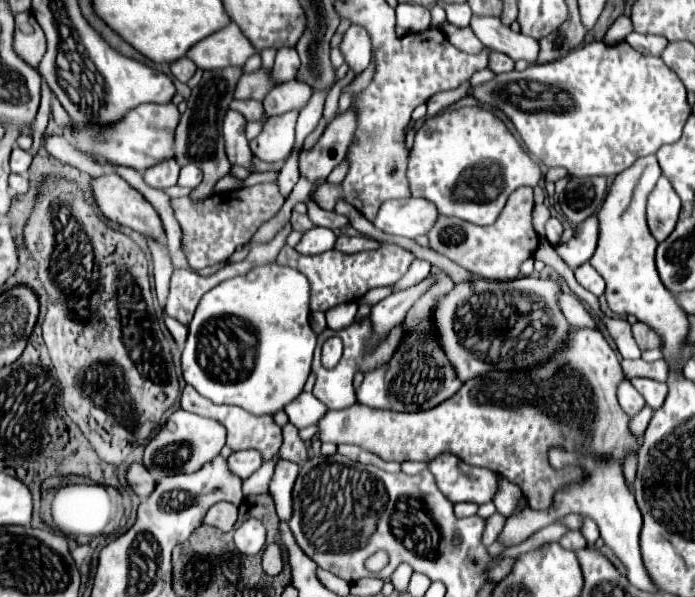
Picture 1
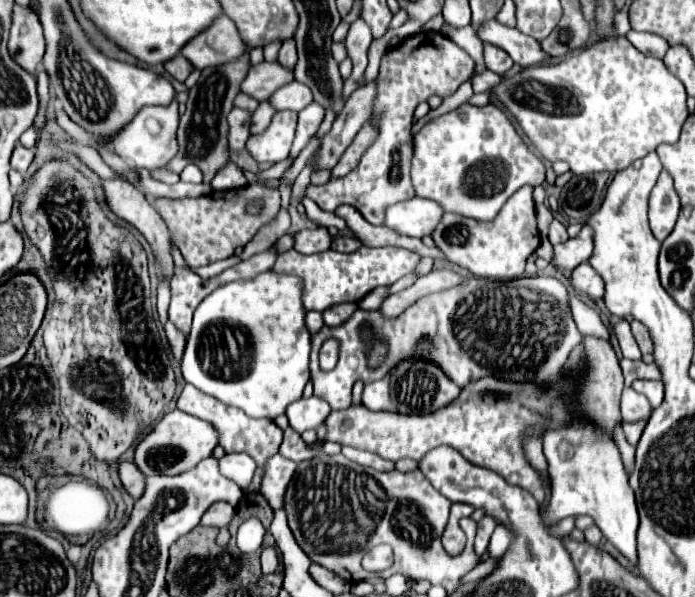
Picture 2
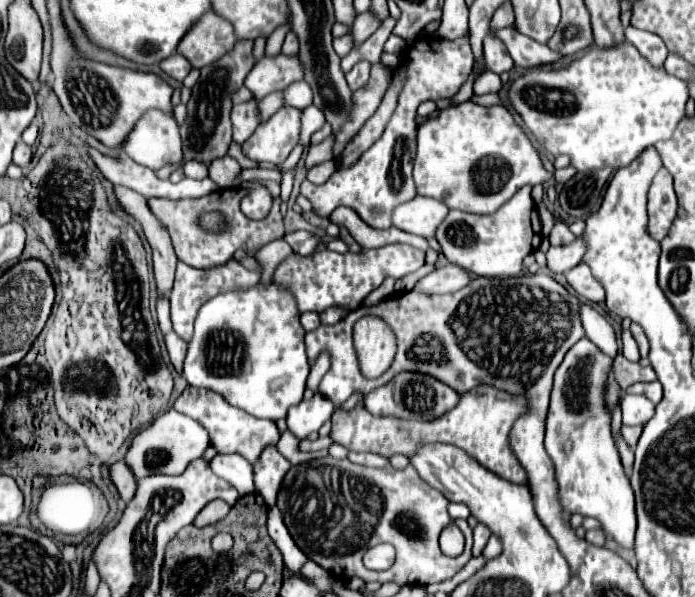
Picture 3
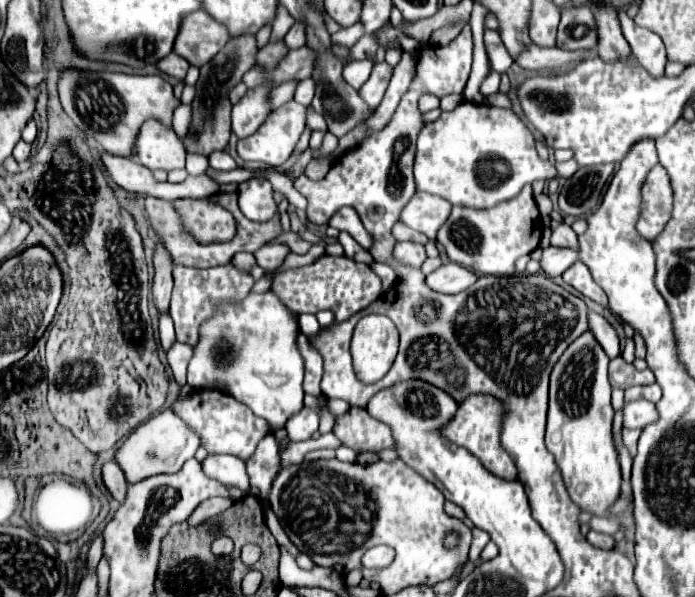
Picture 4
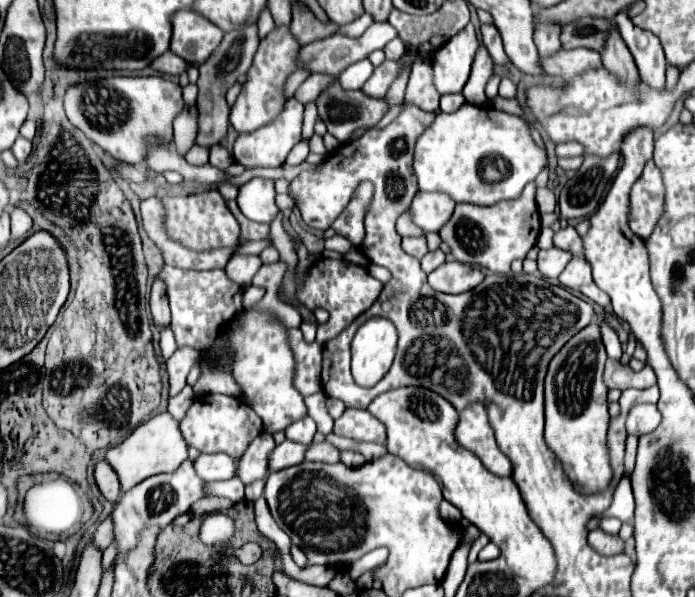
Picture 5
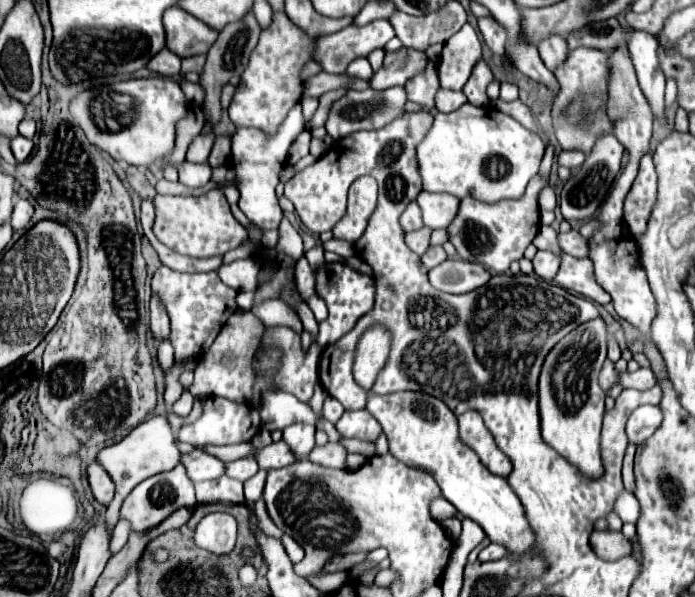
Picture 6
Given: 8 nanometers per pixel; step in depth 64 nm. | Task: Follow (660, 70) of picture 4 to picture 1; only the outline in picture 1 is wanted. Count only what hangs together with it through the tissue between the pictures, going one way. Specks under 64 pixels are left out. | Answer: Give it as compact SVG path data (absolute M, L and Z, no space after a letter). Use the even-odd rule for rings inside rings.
M630 32L626 36L626 42L636 48L642 54L652 54L652 56L660 56L668 44L668 40L664 36L654 36L654 34L638 34L638 32Z

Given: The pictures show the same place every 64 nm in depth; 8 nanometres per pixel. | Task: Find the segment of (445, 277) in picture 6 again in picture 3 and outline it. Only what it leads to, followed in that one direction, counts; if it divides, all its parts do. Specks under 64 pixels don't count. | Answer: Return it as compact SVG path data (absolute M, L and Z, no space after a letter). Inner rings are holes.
M448 264L444 268L436 268L428 276L424 276L418 282L418 290L428 292L428 294L452 294L452 292L462 290L470 282L472 282L470 272L466 272L464 268L460 268L456 264Z

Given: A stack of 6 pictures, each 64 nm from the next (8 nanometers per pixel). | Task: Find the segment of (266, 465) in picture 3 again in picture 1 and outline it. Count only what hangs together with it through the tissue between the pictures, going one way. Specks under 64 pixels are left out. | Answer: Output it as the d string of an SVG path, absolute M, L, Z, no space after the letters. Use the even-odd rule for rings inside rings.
M278 460L270 486L268 486L268 494L274 500L276 506L276 514L282 520L288 520L288 516L292 516L292 484L296 482L300 466L288 460Z

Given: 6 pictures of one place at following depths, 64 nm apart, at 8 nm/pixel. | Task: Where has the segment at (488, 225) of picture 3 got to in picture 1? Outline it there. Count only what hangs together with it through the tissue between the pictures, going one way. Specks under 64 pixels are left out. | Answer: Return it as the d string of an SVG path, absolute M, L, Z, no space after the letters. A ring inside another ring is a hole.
M518 188L506 202L504 212L490 226L476 226L452 216L438 216L436 226L430 230L430 248L448 256L458 266L466 268L478 278L486 280L514 280L520 276L520 264L538 248L538 234L532 226L532 188Z

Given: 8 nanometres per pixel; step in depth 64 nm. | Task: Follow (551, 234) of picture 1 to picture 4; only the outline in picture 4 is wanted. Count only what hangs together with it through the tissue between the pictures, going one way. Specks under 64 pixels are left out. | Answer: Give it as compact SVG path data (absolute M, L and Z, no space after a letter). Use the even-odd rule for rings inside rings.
M560 222L560 224L554 228L554 232L552 232L552 246L576 248L576 250L578 250L578 236L576 236L576 232L574 232L568 224Z

